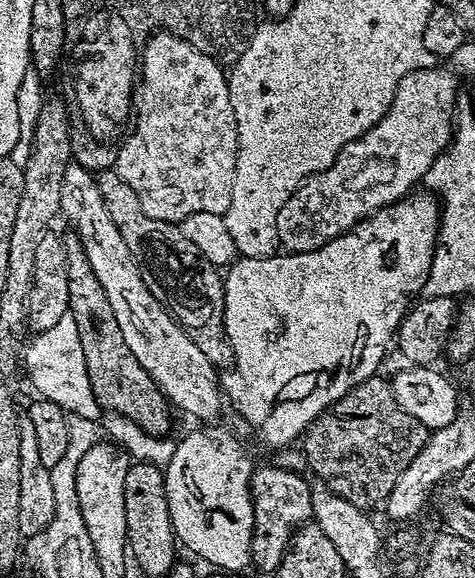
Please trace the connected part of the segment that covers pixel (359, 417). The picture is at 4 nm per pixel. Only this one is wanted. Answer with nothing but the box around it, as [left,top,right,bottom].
[302,379,430,510]

